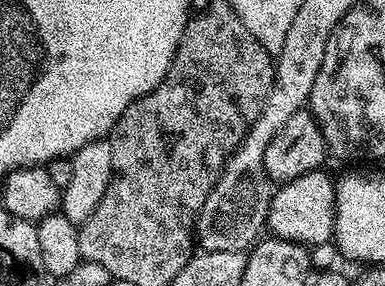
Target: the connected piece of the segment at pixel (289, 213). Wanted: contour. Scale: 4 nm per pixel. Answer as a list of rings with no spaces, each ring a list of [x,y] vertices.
[[[326,170],[300,174],[292,182],[281,185],[270,203],[266,228],[270,236],[307,246],[328,243],[334,238],[334,186],[336,180]]]

